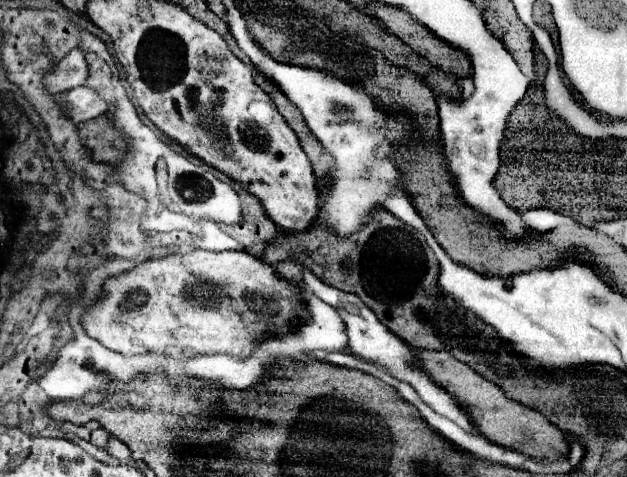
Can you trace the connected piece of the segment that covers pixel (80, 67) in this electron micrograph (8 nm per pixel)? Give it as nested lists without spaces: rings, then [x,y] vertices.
[[[74,48],[44,74],[42,82],[48,94],[56,94],[84,84],[86,76],[88,76],[86,58],[82,52],[78,52],[78,48]]]

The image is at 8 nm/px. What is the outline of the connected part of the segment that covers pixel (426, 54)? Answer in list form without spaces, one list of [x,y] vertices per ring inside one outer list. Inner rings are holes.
[[[376,2],[376,4],[370,4],[370,6],[368,6],[368,14],[376,16],[378,20],[382,20],[388,32],[396,34],[404,44],[408,44],[414,52],[418,52],[422,58],[426,58],[430,64],[438,66],[440,70],[450,72],[450,74],[454,74],[456,78],[468,78],[468,76],[472,74],[472,62],[470,62],[470,58],[468,58],[462,50],[452,48],[452,46],[446,44],[444,40],[440,40],[440,38],[436,38],[434,34],[430,34],[422,24],[418,24],[416,20],[412,20],[408,12],[398,10],[398,8],[394,8],[394,6],[386,6],[386,4]]]

